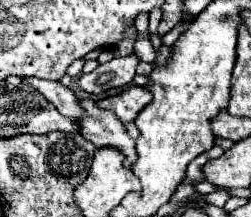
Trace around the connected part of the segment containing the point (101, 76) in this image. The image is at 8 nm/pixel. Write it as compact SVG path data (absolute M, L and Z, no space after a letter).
M129 54L129 56L123 56L123 58L113 58L111 62L99 64L93 72L83 74L79 78L79 86L89 94L101 96L109 90L131 84L137 64L139 64L137 54Z

